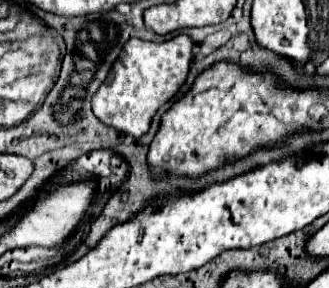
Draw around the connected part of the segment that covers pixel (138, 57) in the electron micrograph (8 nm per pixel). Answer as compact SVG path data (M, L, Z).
M178 35L164 43L150 43L142 39L128 41L112 67L112 79L108 75L98 93L92 97L94 115L120 133L136 139L146 135L156 111L184 85L192 63L192 45L194 41L188 35Z

